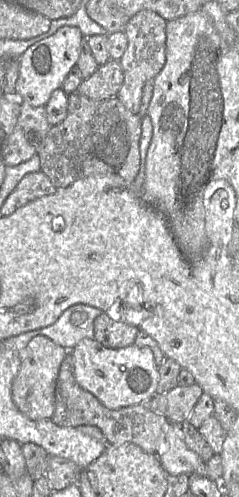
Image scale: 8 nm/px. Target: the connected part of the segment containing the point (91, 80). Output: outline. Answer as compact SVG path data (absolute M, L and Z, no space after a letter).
M110 59L87 79L83 80L77 92L95 101L102 101L117 96L124 81L119 61Z

